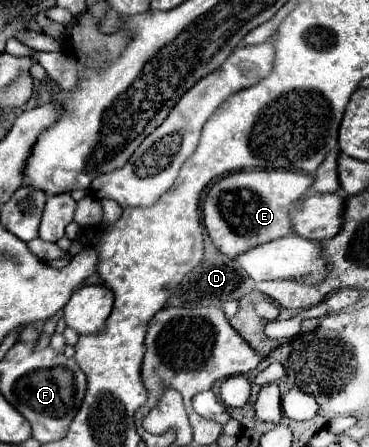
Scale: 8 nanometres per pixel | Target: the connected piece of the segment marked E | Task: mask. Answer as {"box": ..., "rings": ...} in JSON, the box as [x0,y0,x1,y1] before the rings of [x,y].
{"box":[203,171,313,257],"rings":[[[237,171],[221,177],[205,195],[203,201],[203,225],[213,241],[213,245],[235,257],[241,251],[257,243],[265,243],[291,233],[291,223],[287,217],[289,207],[305,195],[311,187],[313,177],[293,171]]]}

